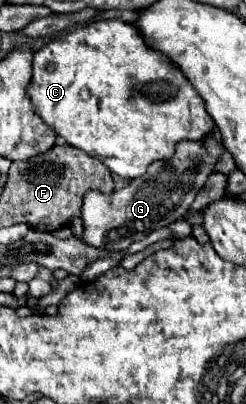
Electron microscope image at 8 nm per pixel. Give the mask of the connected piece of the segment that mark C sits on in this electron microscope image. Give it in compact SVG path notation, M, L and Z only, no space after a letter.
M118 18L90 22L36 50L34 76L28 94L40 118L48 122L58 136L84 150L92 158L104 162L114 174L128 180L144 174L154 160L166 162L172 158L178 142L204 142L204 138L216 126L204 108L204 100L186 80L182 70L174 66L162 52L146 46L136 24L122 22Z

